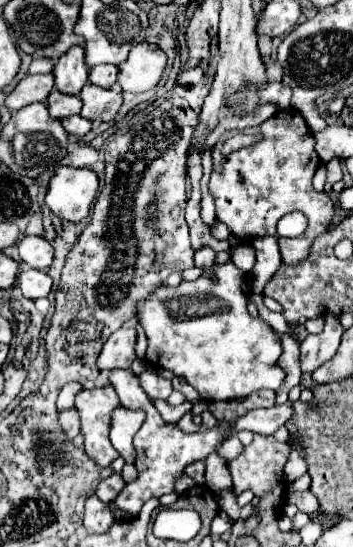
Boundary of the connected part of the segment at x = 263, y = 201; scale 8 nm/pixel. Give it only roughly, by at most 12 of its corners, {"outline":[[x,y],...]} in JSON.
{"outline":[[296,110],[242,130],[260,142],[214,148],[216,218],[240,240],[276,236],[286,264],[330,228],[334,202],[312,188],[320,166]]}

